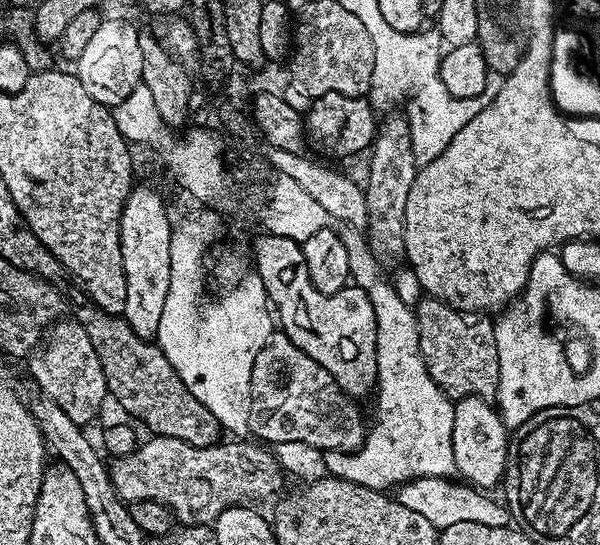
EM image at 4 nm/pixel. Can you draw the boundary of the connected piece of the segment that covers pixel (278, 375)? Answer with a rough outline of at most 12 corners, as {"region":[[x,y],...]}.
{"region":[[275,332],[253,360],[260,443],[359,449],[354,401]]}

